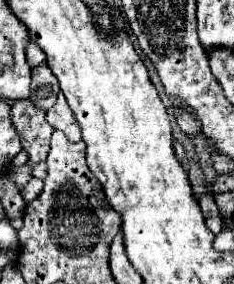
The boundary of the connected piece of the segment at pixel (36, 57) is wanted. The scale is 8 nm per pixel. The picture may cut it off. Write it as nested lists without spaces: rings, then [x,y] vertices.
[[[28,41],[28,45],[26,45],[26,59],[28,59],[30,67],[38,67],[40,63],[44,63],[46,55],[34,41]]]

